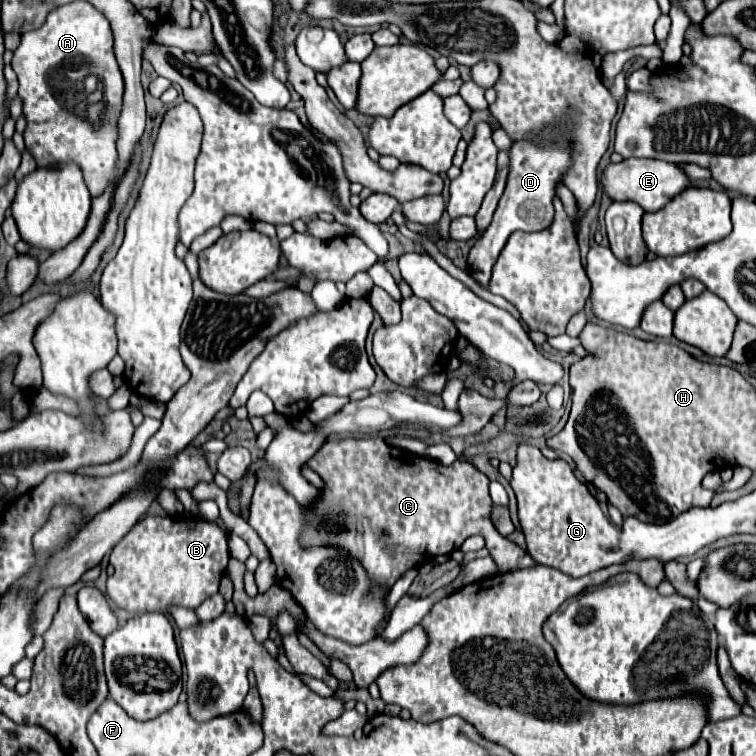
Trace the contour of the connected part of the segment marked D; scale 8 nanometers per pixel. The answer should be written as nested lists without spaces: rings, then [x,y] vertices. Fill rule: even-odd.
[[[517,141],[509,149],[509,159],[511,163],[509,163],[507,185],[495,209],[493,221],[485,229],[481,239],[475,241],[467,257],[469,275],[483,287],[489,287],[491,269],[513,231],[541,231],[553,221],[551,201],[555,197],[555,185],[561,181],[561,175],[571,165],[571,153],[567,141],[547,141],[545,147],[537,147],[529,141]]]

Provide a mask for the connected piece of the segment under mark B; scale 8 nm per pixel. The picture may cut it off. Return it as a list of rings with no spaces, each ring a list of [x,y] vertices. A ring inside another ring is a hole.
[[[149,515],[135,523],[135,527],[123,537],[115,549],[111,551],[111,565],[115,573],[107,579],[107,595],[121,607],[135,615],[139,613],[167,613],[169,605],[181,605],[187,609],[199,607],[207,597],[219,591],[222,577],[226,574],[225,567],[229,561],[227,533],[211,521],[201,517],[157,517]]]

